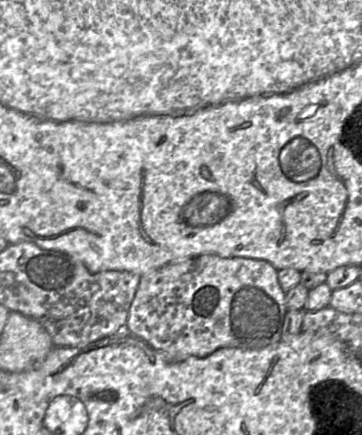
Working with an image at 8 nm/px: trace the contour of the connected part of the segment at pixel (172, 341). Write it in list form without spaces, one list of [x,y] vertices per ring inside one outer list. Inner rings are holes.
[[[200,255],[171,263],[140,276],[124,330],[160,352],[168,362],[204,357],[221,348],[261,349],[273,345],[282,336],[288,310],[286,293],[279,284],[277,272],[265,260],[242,257]]]

